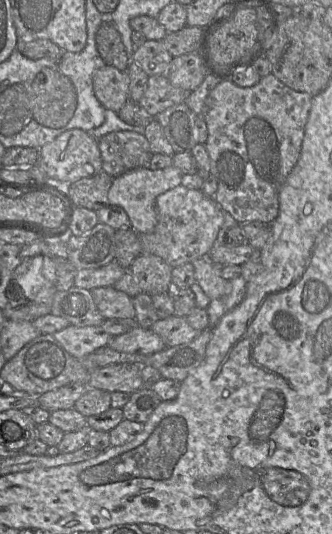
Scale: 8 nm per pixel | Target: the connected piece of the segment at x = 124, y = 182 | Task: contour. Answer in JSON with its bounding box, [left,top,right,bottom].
[107,165,182,234]

